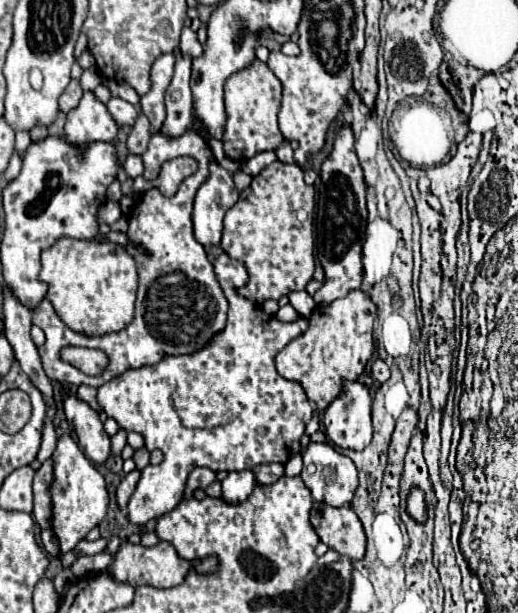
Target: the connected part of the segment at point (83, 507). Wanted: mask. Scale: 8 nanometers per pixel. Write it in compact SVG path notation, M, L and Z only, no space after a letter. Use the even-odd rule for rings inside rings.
M61 435L57 441L57 449L53 453L53 483L51 483L51 499L53 499L53 533L59 541L61 553L75 549L85 535L97 527L107 515L109 495L105 487L103 475L93 467L93 463L83 455L79 445L71 435Z

